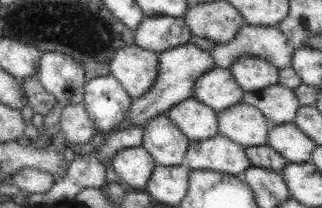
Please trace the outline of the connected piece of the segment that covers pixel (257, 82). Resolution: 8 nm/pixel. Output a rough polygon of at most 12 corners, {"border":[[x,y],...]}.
{"border":[[242,55],[229,67],[244,91],[278,83],[279,69]]}

